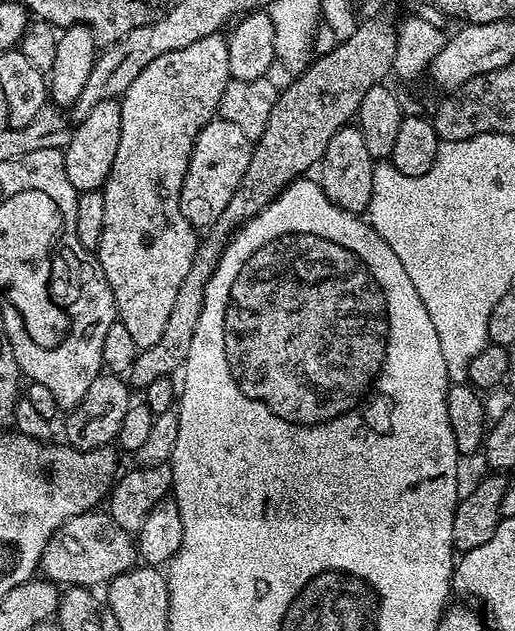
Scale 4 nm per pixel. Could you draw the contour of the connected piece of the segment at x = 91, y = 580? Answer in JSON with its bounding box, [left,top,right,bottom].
[39,511,138,587]

